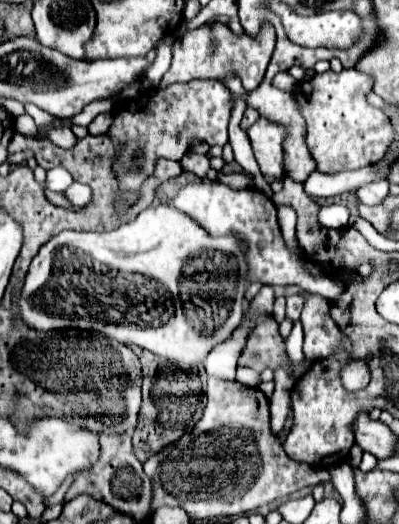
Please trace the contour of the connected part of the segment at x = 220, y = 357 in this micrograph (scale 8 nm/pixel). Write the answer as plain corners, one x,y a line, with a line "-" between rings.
244,321
242,327
238,327
228,341
216,345
208,353
204,367
210,377
218,377
222,381
236,381
236,361
244,349
246,333
252,327
252,323
254,321

